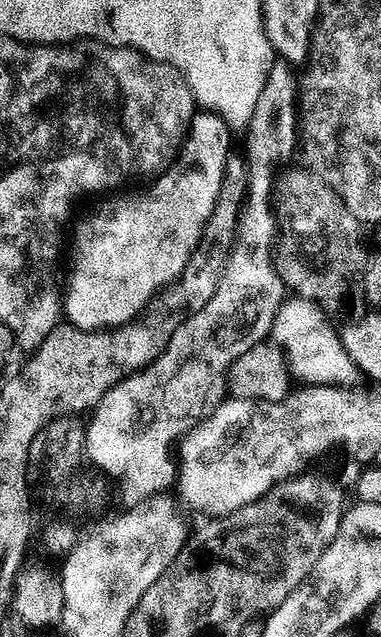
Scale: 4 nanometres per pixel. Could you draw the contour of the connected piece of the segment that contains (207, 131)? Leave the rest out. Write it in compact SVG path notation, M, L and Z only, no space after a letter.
M194 112L181 148L167 168L148 182L150 185L146 189L102 196L102 201L94 209L87 210L74 223L73 242L67 245L69 278L63 281L64 320L76 329L110 331L138 317L165 286L173 284L201 244L201 232L207 219L211 219L211 211L219 199L225 166L230 160L229 129L224 119L217 113Z

